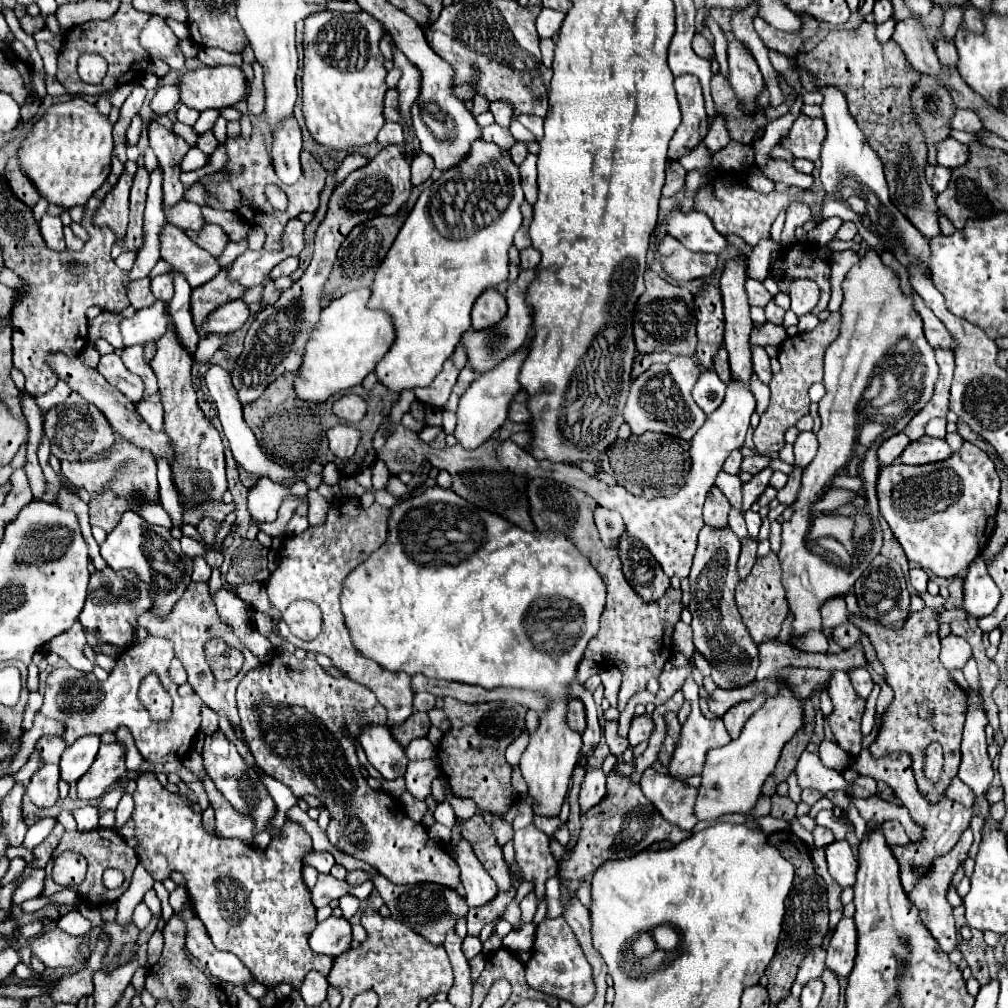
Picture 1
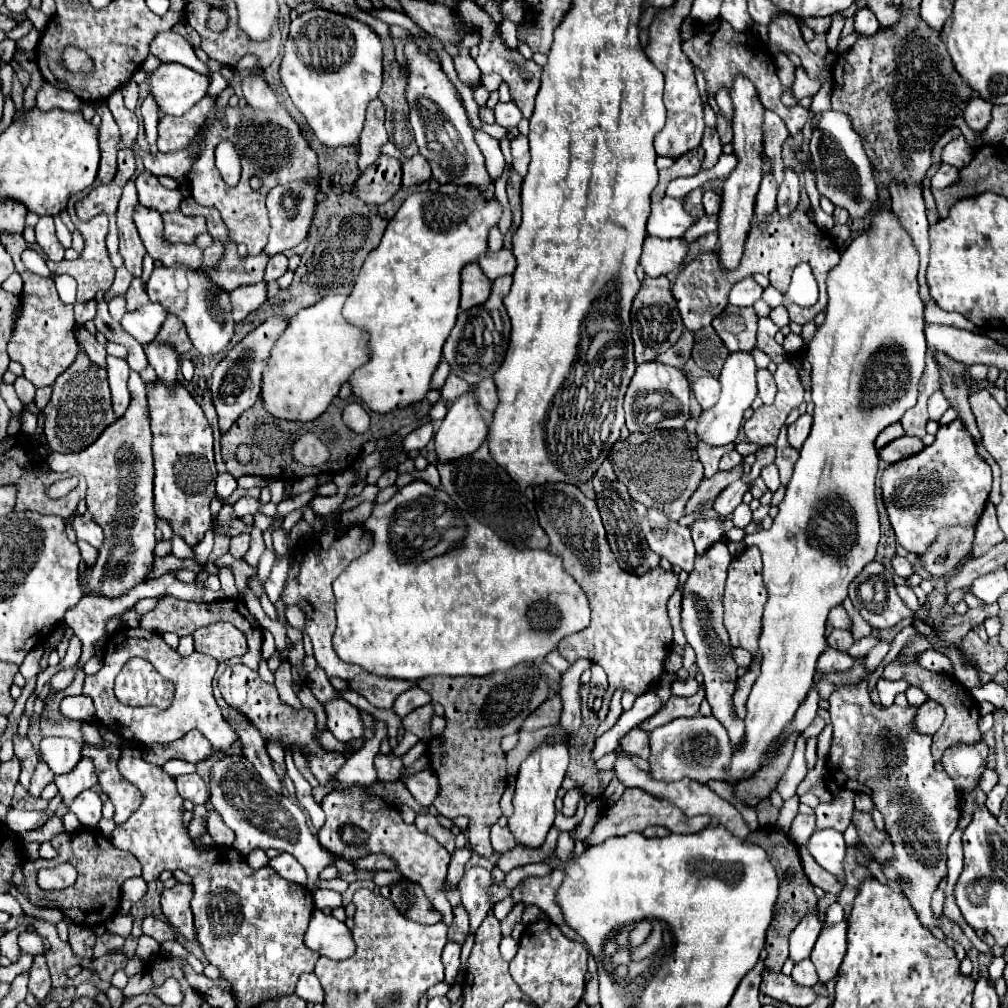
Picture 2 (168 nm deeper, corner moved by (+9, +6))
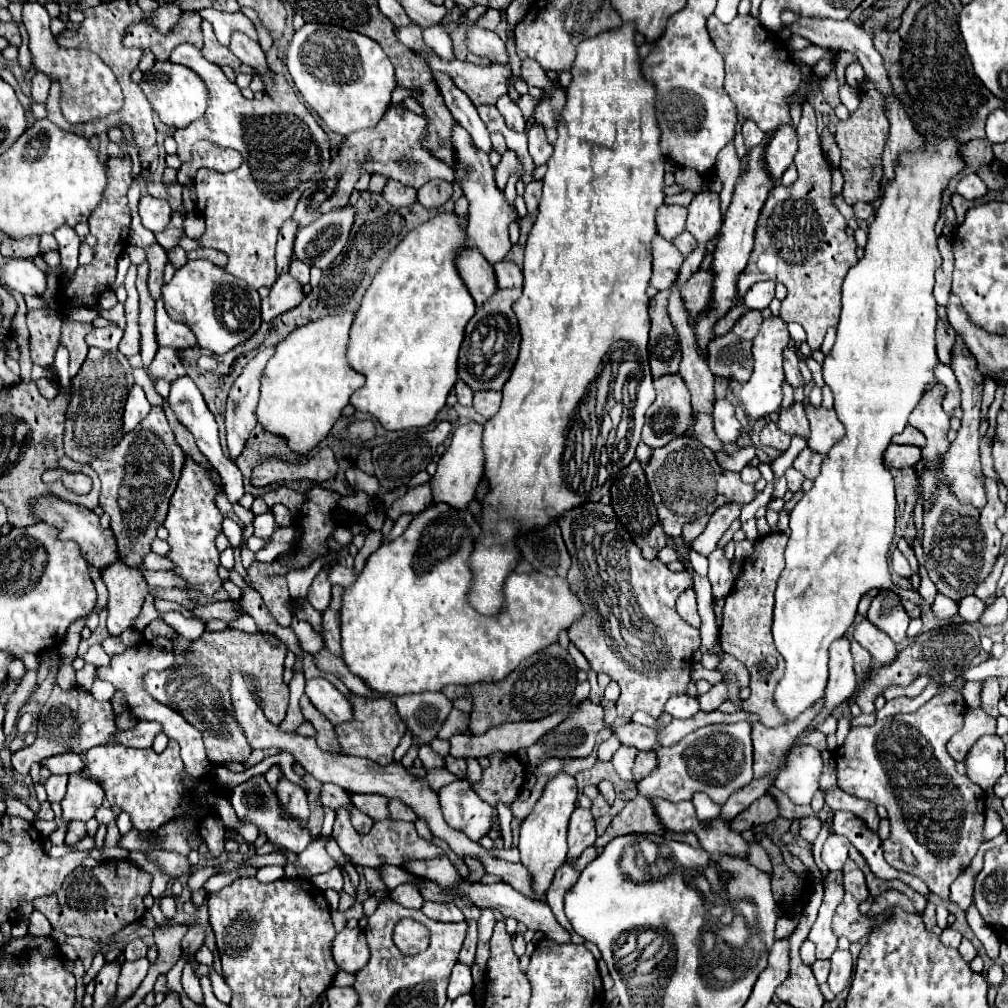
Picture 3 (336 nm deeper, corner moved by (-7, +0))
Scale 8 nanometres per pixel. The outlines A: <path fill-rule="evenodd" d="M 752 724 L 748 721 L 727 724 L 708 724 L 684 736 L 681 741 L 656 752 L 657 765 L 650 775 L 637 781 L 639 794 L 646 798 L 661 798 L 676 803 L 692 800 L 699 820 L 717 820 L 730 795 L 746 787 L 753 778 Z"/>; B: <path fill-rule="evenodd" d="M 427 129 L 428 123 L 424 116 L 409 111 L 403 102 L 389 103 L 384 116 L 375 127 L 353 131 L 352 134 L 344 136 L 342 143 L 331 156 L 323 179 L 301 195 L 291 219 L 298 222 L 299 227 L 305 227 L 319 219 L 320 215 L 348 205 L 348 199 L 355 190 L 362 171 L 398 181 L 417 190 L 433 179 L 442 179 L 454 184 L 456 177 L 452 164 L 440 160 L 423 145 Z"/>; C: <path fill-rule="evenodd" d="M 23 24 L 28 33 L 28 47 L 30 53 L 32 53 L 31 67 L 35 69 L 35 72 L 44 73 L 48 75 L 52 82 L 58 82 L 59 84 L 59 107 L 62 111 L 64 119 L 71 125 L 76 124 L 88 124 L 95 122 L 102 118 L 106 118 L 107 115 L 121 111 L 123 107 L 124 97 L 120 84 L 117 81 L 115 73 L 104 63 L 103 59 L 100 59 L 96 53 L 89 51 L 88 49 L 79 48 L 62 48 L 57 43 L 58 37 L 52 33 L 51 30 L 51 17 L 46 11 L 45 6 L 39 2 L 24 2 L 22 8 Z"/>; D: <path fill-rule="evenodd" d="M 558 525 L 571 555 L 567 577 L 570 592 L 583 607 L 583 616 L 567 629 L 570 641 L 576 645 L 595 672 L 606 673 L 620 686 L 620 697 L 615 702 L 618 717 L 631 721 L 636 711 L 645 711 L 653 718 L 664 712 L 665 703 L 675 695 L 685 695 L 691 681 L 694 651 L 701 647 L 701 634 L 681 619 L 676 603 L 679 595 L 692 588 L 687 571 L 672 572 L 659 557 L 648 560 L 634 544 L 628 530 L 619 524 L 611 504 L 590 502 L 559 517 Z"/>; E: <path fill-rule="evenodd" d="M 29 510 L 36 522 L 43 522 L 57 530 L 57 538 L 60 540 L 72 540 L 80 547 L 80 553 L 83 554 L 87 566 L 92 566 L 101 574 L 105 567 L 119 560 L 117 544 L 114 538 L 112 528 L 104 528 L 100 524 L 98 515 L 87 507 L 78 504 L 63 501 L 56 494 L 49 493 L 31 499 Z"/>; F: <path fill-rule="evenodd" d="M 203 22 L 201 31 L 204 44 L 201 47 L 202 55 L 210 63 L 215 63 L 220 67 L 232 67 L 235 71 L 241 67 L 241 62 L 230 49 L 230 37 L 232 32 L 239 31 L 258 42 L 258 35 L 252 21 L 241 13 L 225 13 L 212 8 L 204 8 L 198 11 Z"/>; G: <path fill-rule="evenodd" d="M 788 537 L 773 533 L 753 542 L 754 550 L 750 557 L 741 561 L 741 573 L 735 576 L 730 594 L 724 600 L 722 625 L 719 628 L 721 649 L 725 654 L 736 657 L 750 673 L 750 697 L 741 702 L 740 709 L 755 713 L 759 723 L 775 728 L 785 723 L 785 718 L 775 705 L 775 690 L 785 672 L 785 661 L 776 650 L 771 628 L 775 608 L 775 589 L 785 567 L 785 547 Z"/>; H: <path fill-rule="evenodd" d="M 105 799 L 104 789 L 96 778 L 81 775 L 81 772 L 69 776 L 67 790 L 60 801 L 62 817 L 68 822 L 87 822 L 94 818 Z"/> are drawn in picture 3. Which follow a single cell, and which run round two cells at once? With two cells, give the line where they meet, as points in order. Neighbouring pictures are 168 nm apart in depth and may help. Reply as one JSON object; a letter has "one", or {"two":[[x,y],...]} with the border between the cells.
{"A":{"two":[[692,799],[692,796],[700,791],[708,794],[720,806]]},"B":"one","C":"one","D":"one","E":"one","F":{"two":[[203,21],[207,20],[211,24],[215,37],[227,46]]},"G":"one","H":"one"}

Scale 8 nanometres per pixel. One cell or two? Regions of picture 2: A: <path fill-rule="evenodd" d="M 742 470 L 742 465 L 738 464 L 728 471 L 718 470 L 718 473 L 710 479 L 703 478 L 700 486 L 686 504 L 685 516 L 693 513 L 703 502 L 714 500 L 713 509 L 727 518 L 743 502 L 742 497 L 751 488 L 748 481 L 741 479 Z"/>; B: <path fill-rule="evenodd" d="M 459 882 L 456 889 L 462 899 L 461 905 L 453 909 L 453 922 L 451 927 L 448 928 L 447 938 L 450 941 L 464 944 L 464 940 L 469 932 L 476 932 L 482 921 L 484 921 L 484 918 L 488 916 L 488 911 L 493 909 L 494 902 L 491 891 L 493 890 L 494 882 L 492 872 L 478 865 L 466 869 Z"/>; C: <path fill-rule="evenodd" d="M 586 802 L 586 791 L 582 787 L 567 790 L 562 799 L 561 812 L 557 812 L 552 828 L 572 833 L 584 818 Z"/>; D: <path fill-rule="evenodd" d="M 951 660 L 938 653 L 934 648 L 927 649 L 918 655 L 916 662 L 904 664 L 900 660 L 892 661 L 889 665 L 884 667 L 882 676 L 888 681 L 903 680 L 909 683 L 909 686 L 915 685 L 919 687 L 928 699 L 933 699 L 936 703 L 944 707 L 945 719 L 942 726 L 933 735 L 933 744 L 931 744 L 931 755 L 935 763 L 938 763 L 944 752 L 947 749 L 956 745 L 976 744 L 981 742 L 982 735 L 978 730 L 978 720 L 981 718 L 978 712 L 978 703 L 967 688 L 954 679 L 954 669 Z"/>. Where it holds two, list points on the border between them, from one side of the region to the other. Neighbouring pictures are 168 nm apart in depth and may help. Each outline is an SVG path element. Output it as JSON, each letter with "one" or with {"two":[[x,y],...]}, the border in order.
{"A":{"two":[[740,478],[728,484],[714,500]]},"B":{"two":[[461,904],[467,913],[470,931]]},"C":{"two":[[577,787],[579,790],[579,800],[576,811],[569,816],[561,811]]},"D":{"two":[[916,663],[923,668],[952,676]]}}

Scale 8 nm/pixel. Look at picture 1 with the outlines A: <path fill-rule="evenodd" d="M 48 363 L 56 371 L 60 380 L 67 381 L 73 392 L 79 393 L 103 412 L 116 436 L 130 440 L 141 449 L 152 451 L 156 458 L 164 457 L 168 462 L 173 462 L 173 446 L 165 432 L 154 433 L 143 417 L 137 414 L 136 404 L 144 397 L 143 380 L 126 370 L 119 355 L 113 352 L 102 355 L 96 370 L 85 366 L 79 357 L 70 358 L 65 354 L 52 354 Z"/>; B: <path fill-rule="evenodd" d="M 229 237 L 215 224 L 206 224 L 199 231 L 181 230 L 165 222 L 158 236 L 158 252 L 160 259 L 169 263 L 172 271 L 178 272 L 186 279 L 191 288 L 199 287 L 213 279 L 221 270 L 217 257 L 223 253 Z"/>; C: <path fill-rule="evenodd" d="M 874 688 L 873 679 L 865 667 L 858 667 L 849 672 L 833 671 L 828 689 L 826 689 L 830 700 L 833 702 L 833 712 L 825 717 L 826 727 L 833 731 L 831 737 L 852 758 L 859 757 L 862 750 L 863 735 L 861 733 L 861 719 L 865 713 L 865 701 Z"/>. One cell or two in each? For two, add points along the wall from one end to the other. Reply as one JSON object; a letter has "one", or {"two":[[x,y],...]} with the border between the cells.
{"A":{"two":[[95,370],[115,387],[135,404]]},"B":{"two":[[184,230],[194,242],[216,258]]},"C":{"two":[[848,672],[847,676],[854,690],[862,698],[866,699]]}}

